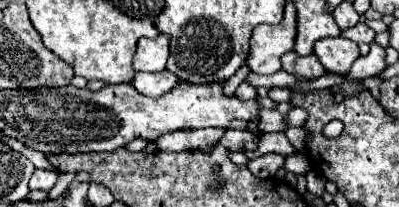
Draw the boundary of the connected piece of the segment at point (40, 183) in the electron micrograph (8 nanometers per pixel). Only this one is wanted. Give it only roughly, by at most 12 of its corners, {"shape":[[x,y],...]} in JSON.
{"shape":[[37,169],[31,177],[29,189],[51,191],[57,183],[57,173]]}

